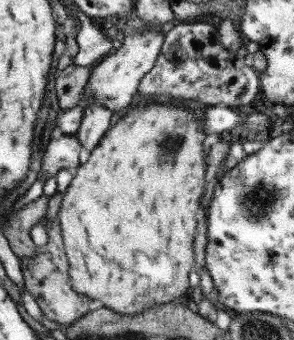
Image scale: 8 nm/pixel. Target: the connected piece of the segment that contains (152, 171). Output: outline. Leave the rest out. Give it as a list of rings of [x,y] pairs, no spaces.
[[[147,101],[127,111],[113,127],[109,127],[99,143],[90,151],[87,161],[78,164],[77,168],[72,170],[73,179],[69,181],[69,186],[62,193],[61,206],[55,220],[60,229],[63,252],[66,255],[68,280],[75,293],[84,295],[89,300],[97,299],[103,304],[103,307],[109,309],[112,313],[117,313],[119,316],[137,316],[143,312],[143,309],[177,301],[178,297],[181,297],[187,291],[189,287],[187,273],[194,267],[193,233],[195,233],[195,227],[197,227],[195,211],[201,209],[199,201],[201,201],[204,193],[203,184],[205,183],[206,169],[203,169],[203,161],[206,161],[206,151],[202,147],[203,139],[203,131],[199,129],[199,122],[194,111]]]

